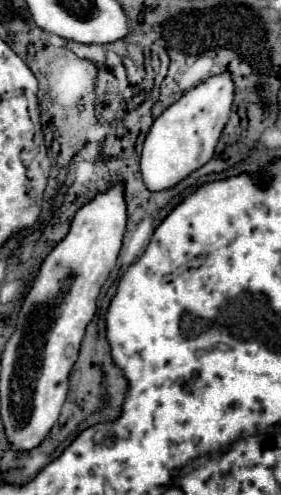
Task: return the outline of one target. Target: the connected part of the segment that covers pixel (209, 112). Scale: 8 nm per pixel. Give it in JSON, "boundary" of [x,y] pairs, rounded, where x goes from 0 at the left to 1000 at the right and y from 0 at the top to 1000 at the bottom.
{"boundary":[[[779,149],[651,190],[644,202],[601,214],[544,246],[502,311],[502,352],[523,384],[566,388],[616,380],[758,319],[786,267],[815,242],[822,210],[829,162],[815,149]]]}

